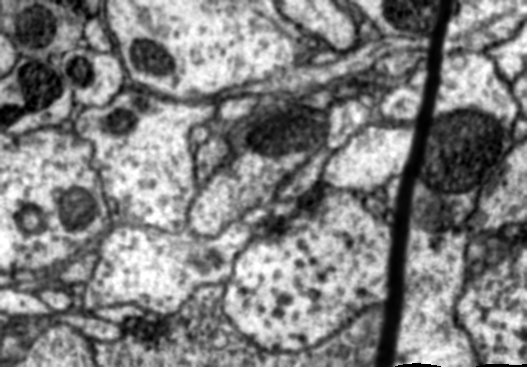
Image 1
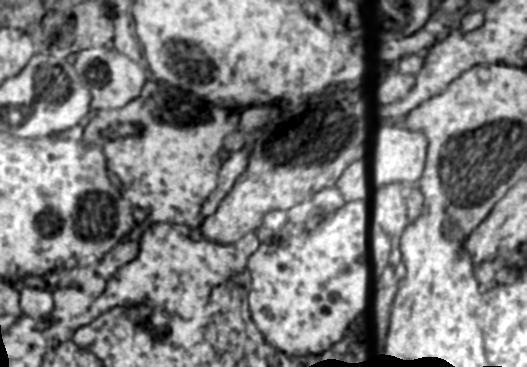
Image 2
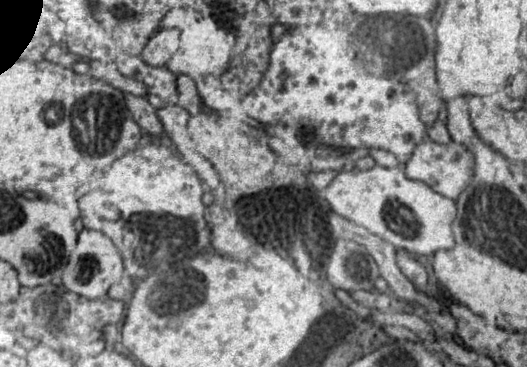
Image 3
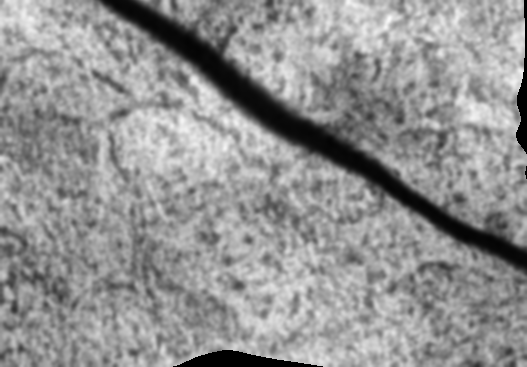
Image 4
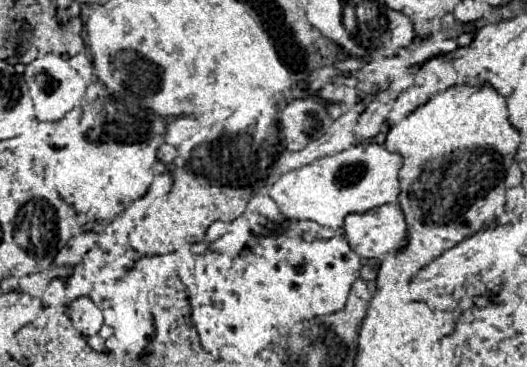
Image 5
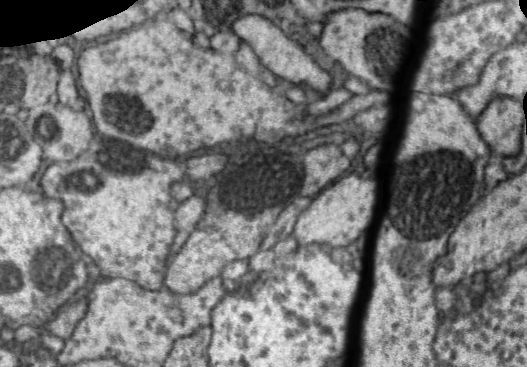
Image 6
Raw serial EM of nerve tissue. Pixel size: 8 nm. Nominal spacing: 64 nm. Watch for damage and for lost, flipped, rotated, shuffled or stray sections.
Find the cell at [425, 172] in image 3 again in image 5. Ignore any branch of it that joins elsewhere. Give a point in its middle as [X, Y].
[383, 231]

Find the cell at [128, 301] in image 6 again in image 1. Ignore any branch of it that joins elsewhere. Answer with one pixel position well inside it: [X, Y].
[140, 265]

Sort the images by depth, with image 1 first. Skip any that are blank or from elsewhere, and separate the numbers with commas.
1, 6, 2, 4, 5, 3

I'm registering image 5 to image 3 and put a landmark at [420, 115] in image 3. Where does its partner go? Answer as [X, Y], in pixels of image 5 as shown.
[354, 282]

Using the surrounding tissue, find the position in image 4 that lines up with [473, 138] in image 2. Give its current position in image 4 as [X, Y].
[66, 129]

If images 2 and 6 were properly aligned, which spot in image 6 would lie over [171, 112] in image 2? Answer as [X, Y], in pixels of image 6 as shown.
[113, 163]

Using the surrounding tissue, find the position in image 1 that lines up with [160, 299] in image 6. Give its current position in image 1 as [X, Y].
[179, 243]

